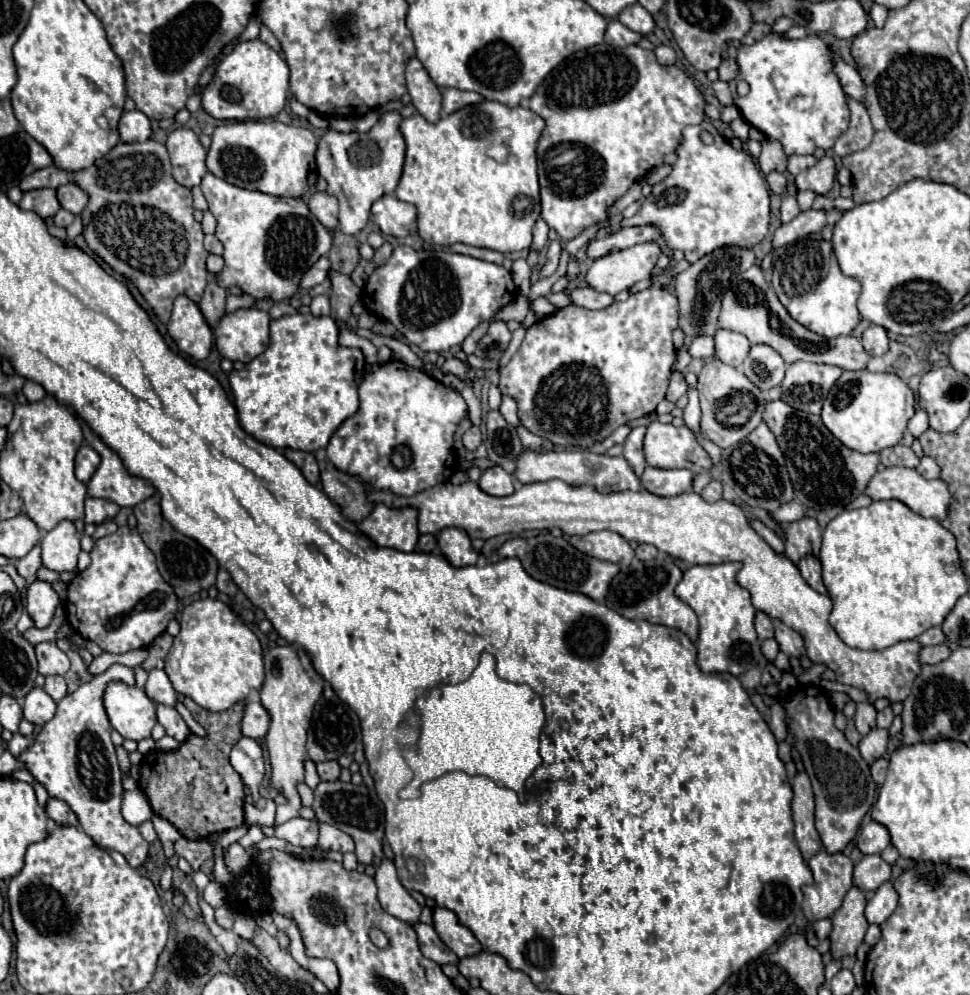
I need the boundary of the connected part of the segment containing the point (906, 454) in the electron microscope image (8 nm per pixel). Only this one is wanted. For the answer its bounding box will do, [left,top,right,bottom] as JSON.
[880,444,918,468]

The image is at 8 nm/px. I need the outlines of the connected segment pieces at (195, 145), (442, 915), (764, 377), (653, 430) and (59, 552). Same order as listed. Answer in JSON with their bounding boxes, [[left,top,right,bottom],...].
[[166,128,208,188],[434,908,482,958],[742,344,786,392],[644,420,712,474],[40,520,82,572]]

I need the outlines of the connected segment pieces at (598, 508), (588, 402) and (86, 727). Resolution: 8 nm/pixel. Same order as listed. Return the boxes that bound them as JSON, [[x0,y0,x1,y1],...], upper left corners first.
[[368,480,922,702],[500,286,678,448],[18,664,148,868]]

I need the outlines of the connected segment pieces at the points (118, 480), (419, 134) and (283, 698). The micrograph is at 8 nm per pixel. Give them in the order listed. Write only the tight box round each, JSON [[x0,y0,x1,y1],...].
[[80,420,154,506],[396,100,544,254],[260,644,324,824]]

